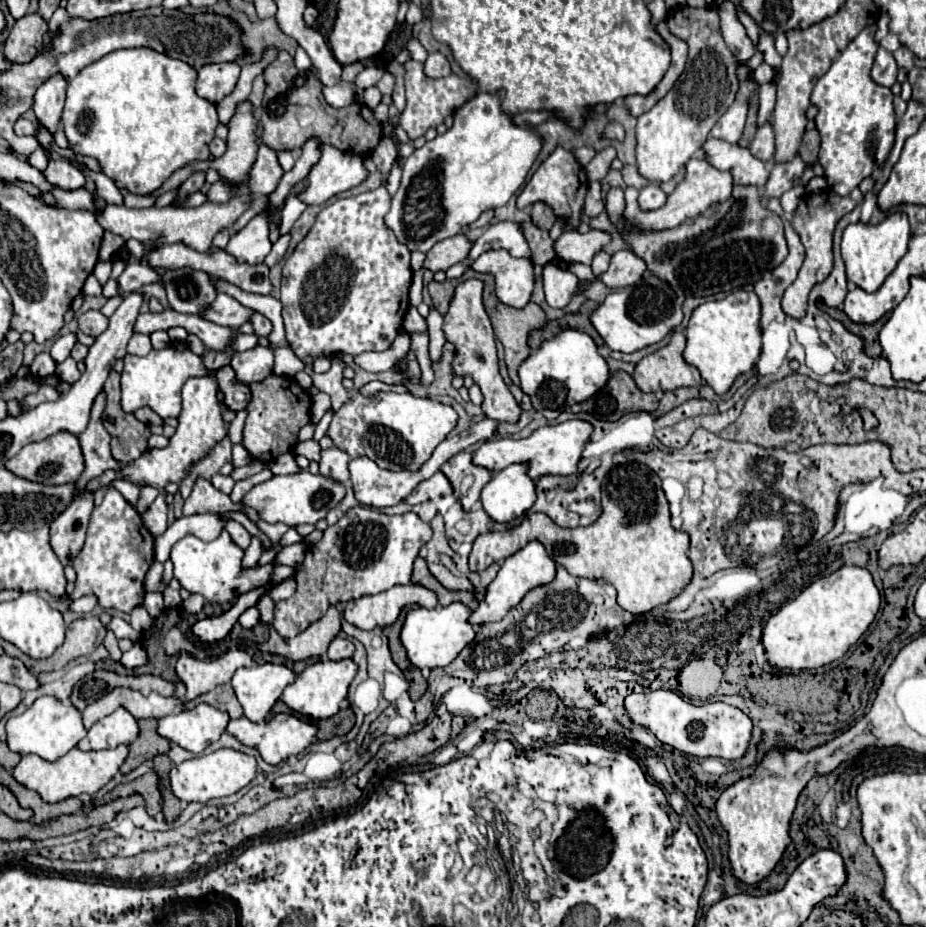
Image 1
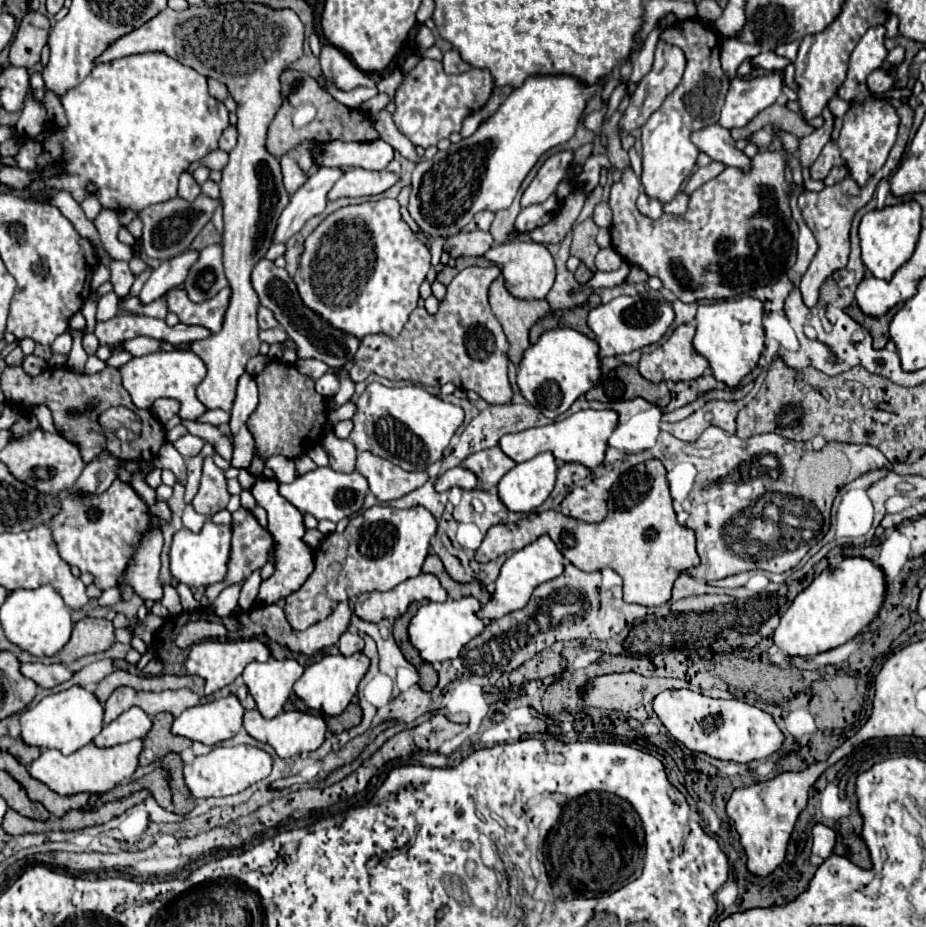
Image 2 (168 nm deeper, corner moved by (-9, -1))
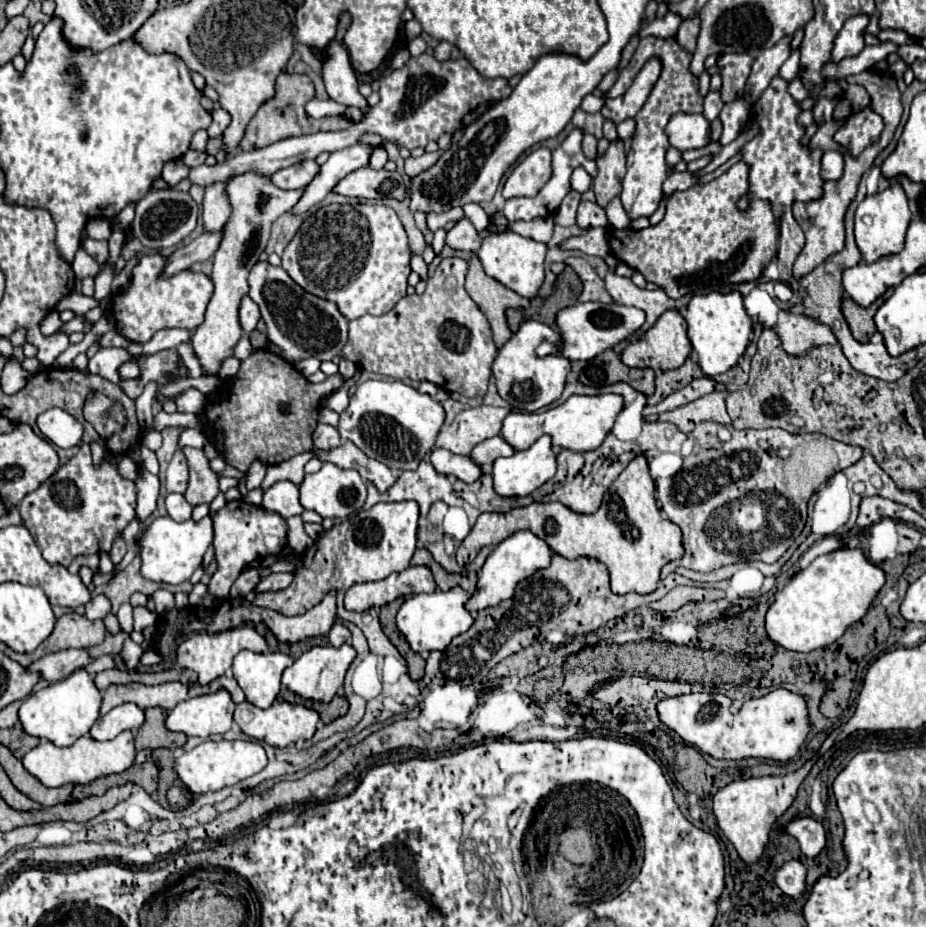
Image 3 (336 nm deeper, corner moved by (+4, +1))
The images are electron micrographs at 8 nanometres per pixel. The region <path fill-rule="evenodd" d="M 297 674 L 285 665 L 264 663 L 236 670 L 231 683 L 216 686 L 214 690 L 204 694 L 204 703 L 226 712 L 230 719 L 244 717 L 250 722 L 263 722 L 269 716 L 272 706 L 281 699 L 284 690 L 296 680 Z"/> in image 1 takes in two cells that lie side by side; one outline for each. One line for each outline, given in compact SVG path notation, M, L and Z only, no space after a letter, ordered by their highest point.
M264 663L236 670L231 679L244 717L250 722L263 722L284 690L296 680L297 674L285 665Z
M231 683L216 686L214 690L204 694L204 703L226 712L230 719L242 718L244 710L238 702L238 697Z

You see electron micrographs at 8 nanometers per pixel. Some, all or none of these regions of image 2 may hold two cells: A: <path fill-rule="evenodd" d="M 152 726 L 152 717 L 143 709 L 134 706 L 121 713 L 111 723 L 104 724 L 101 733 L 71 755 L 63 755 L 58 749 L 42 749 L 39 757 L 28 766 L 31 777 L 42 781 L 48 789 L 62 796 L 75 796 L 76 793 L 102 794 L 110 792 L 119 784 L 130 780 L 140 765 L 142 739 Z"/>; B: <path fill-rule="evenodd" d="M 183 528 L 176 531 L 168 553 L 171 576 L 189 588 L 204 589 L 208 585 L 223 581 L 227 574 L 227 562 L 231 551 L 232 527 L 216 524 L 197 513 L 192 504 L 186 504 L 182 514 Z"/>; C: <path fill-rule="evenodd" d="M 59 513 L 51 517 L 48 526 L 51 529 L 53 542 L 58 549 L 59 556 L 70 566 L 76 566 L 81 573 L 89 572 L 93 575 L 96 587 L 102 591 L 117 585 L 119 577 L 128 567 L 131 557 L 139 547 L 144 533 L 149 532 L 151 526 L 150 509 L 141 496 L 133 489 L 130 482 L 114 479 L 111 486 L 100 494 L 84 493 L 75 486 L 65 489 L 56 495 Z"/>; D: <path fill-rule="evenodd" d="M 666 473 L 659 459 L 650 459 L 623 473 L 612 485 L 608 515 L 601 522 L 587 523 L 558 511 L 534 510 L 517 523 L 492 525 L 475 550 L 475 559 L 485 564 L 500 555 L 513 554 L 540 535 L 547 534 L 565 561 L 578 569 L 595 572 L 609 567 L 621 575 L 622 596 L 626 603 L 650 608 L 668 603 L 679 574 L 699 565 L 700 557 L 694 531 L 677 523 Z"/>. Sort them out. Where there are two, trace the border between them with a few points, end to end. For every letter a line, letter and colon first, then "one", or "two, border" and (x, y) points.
A: two, border (141, 739), (135, 738), (106, 747), (98, 746), (92, 742)
B: two, border (207, 519), (197, 530), (183, 528)
C: one
D: one

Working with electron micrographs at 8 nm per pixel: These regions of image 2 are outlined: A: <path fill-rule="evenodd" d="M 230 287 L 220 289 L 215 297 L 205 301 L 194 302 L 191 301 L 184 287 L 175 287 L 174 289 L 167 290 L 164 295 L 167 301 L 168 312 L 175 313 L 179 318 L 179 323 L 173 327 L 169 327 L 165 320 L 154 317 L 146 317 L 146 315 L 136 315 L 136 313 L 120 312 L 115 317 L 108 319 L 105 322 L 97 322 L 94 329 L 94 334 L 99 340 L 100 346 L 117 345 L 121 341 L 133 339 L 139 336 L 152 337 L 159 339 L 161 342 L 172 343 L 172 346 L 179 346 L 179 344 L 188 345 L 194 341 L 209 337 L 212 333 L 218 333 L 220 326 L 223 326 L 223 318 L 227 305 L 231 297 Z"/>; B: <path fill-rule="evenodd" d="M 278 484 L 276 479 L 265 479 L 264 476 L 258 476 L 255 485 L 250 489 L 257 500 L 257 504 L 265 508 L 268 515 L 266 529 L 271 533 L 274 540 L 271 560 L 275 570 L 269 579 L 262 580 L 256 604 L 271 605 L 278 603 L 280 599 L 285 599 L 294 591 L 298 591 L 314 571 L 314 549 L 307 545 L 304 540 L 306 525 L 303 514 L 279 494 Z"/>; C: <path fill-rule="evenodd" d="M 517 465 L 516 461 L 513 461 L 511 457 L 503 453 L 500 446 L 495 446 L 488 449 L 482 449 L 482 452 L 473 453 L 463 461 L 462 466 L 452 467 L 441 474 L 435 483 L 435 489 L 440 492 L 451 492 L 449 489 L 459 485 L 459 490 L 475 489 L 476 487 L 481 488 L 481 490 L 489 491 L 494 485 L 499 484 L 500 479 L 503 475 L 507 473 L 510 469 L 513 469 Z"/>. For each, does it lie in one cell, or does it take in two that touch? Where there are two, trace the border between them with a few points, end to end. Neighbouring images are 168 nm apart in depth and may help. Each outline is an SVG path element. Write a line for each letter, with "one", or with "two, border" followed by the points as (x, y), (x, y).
A: two, border (179, 322), (203, 326), (211, 333)
B: one
C: two, border (461, 466), (468, 468), (477, 477), (478, 486)

